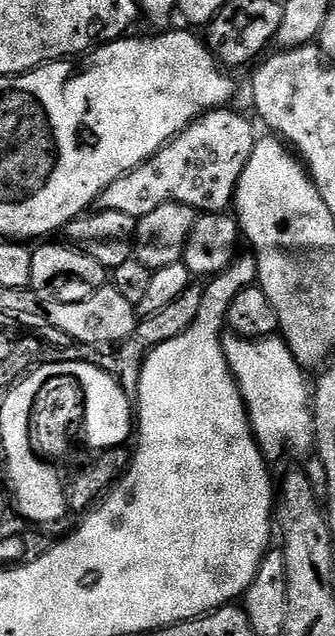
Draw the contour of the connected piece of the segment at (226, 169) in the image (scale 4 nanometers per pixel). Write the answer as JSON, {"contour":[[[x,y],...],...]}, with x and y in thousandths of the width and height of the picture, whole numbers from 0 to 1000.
{"contour":[[[666,170],[594,182],[513,222],[481,230],[427,261],[322,289],[293,311],[290,329],[370,333],[409,344],[507,318],[567,324],[582,333],[684,332],[764,222],[755,195],[728,181],[693,175]]]}

